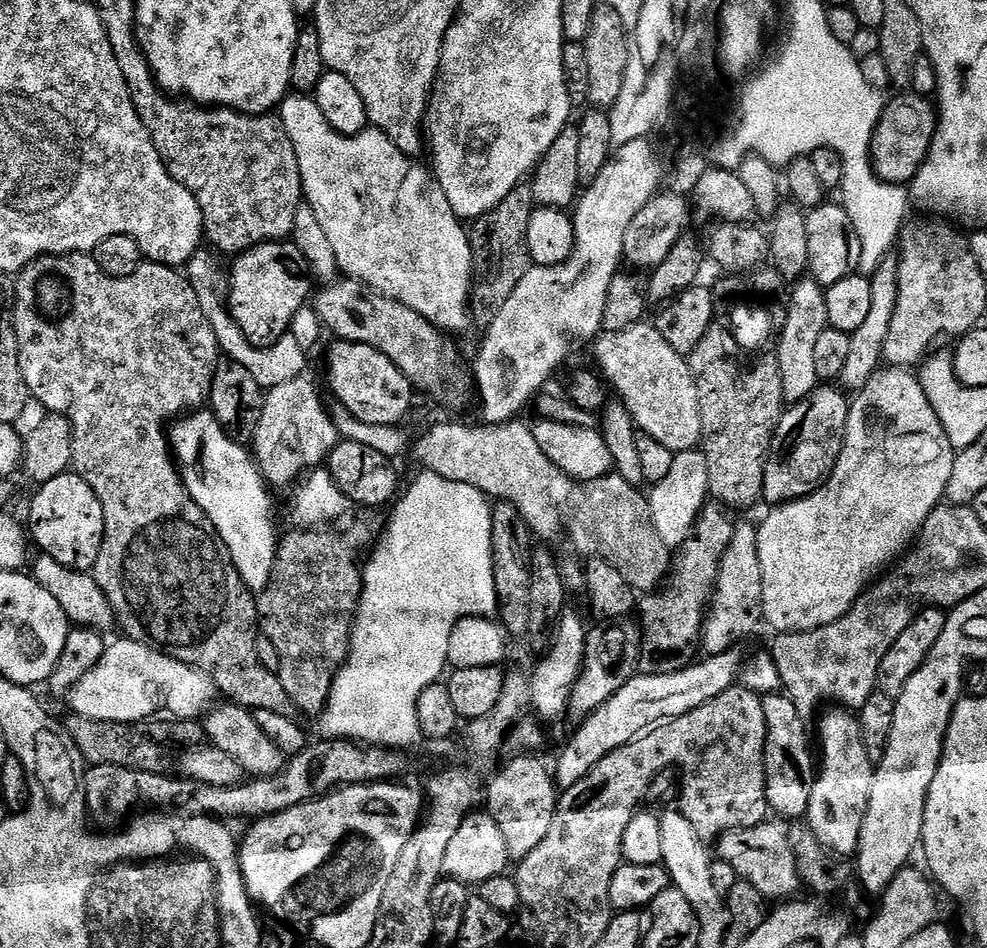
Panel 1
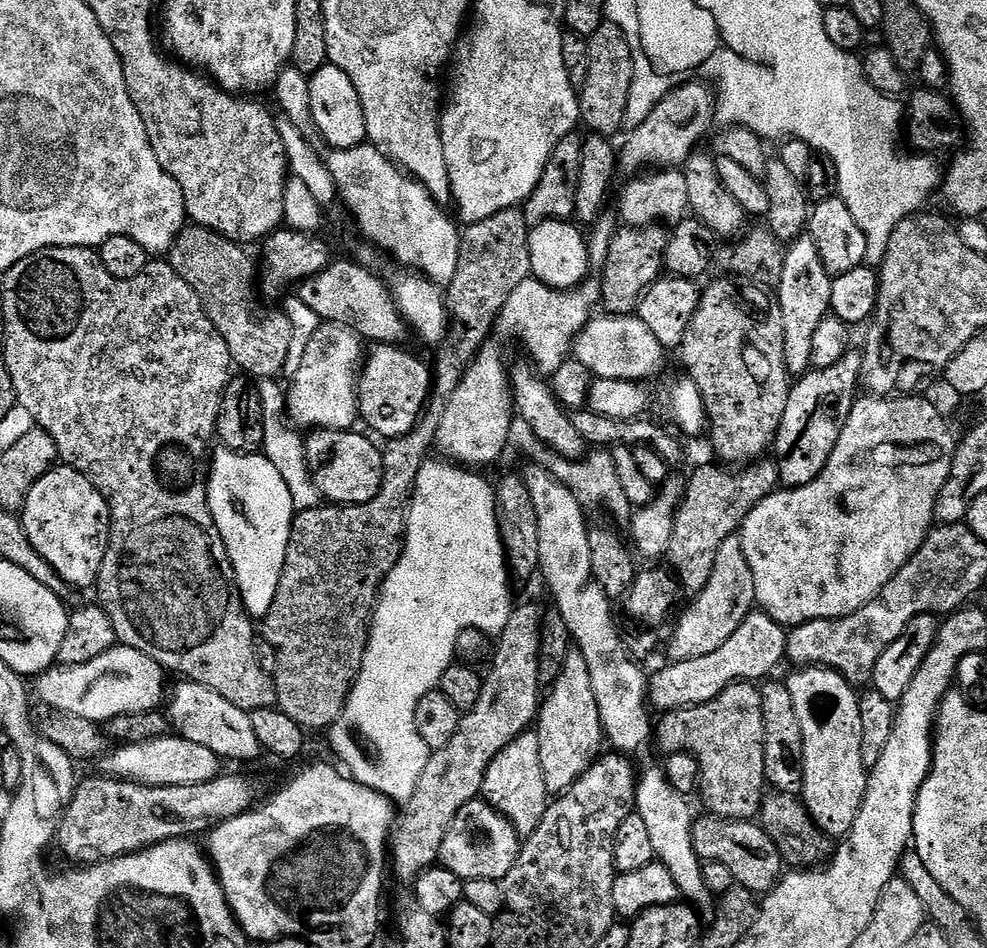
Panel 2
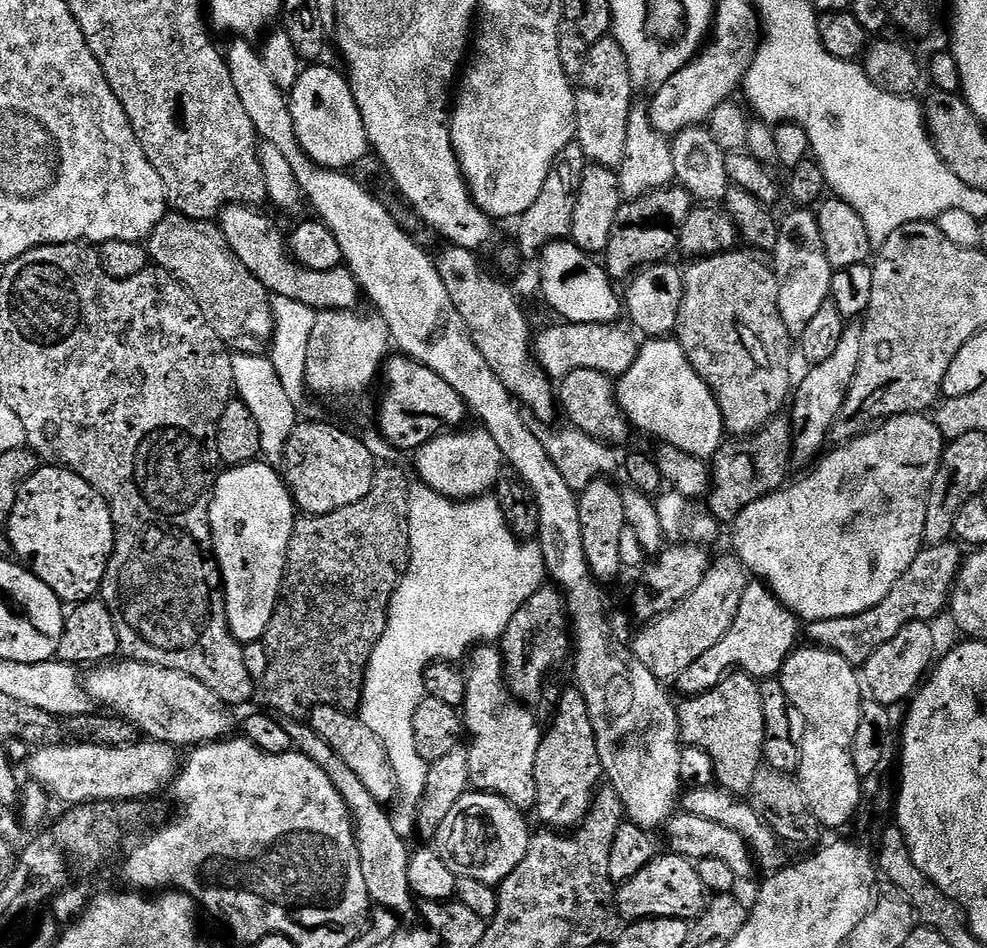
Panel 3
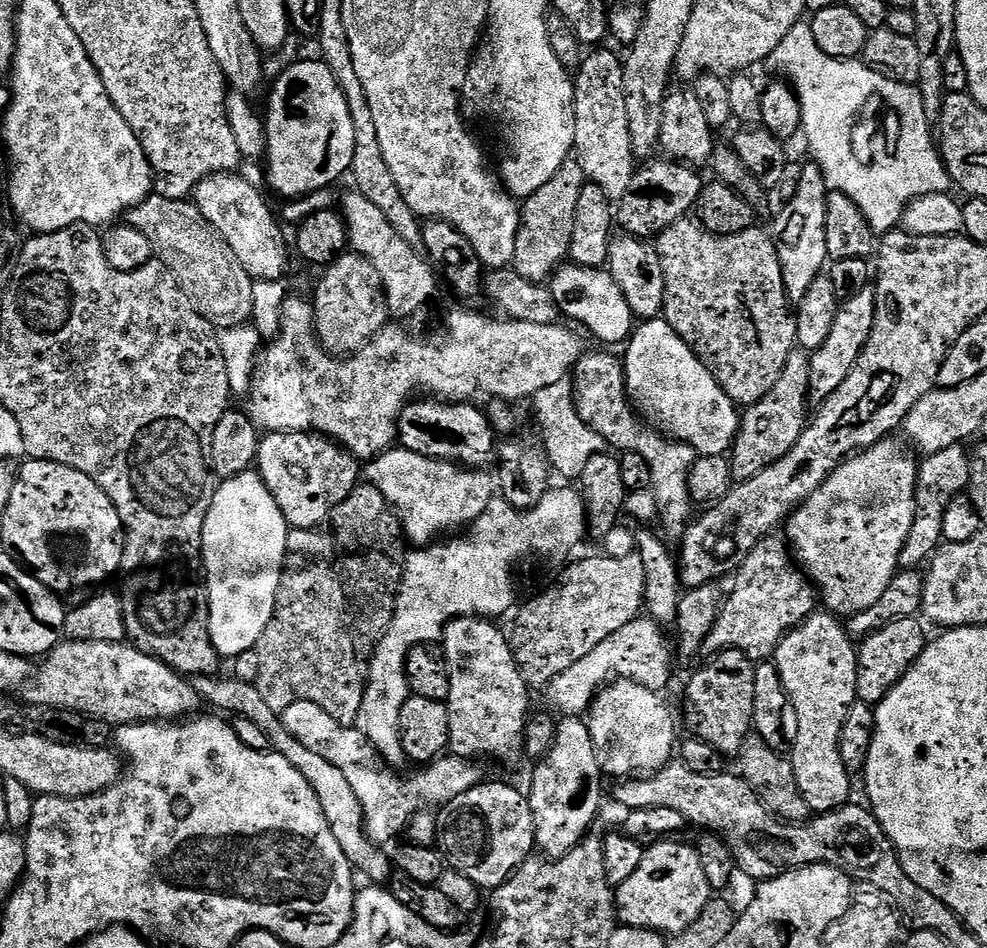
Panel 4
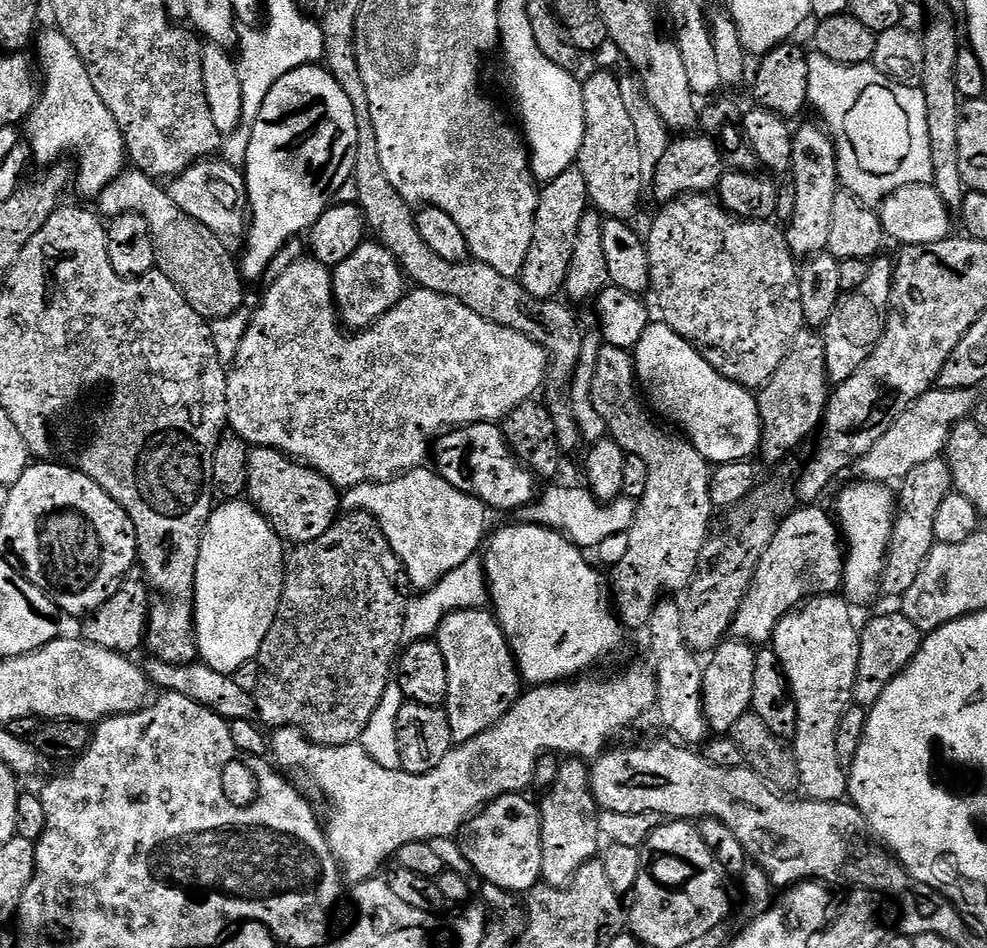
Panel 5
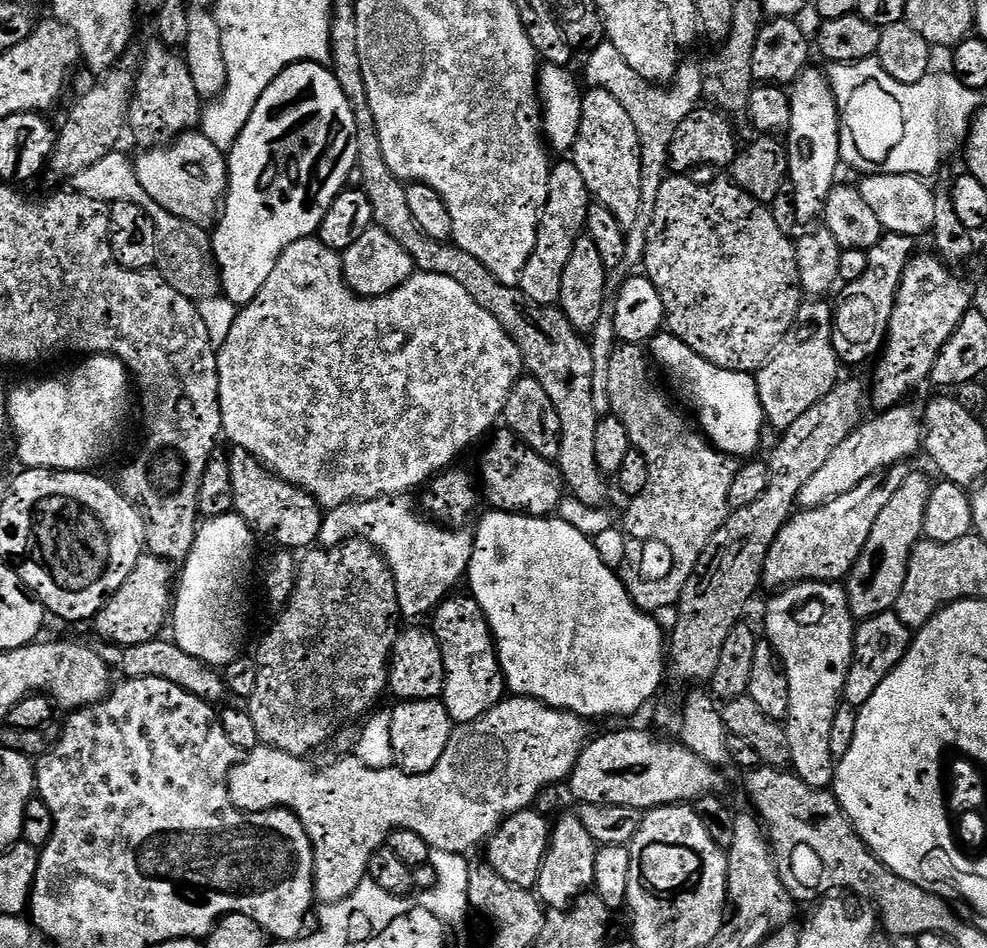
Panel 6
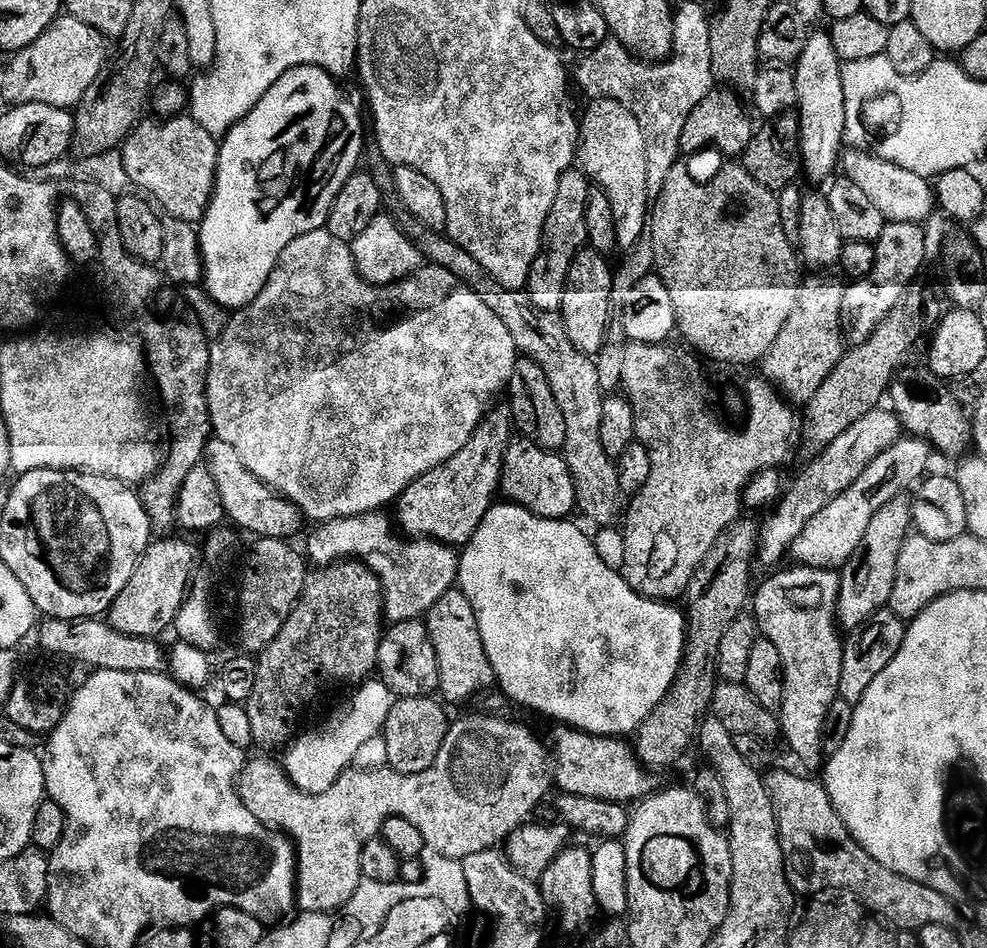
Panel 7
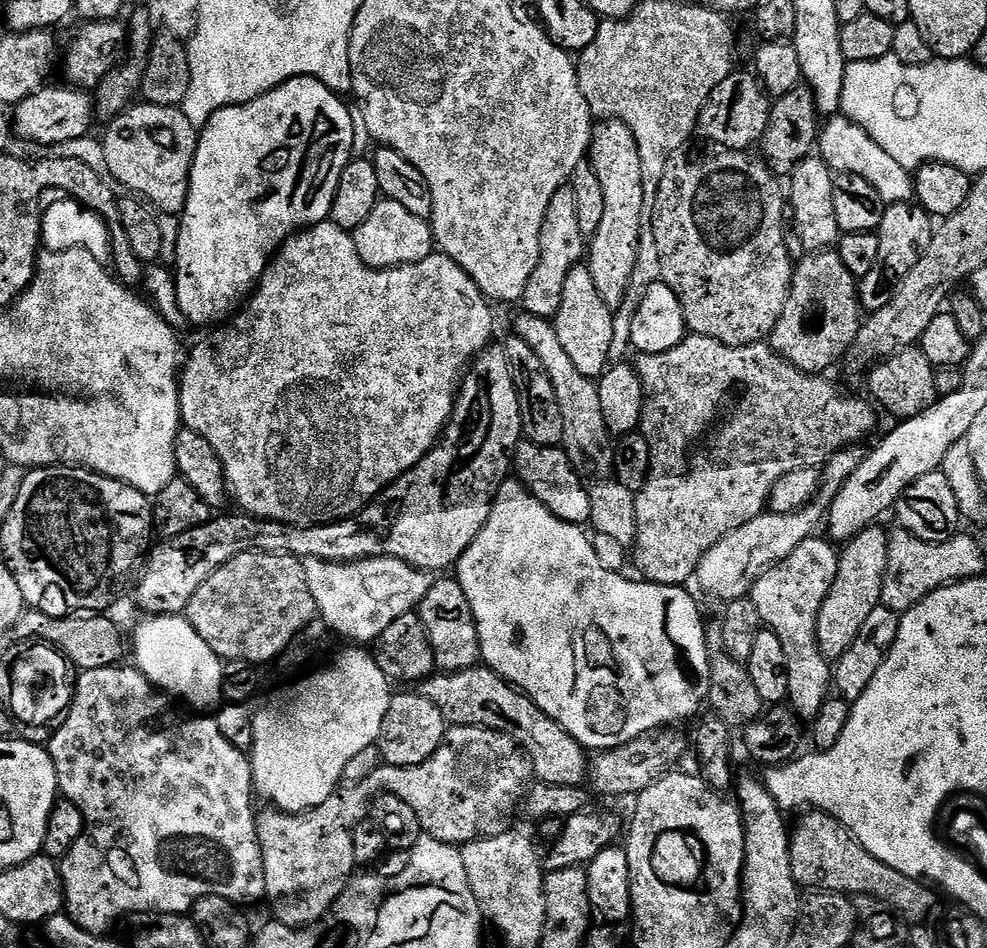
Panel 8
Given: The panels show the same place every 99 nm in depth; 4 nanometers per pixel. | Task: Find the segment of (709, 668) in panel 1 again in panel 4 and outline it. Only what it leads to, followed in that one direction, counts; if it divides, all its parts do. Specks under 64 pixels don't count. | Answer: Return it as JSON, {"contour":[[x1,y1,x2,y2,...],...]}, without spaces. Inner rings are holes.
{"contour":[[769,534,760,540,758,546,754,546,754,550,750,550,746,562,742,562,734,579,736,581,732,584,732,592,730,588,714,629,714,641,716,640,717,649,736,648,753,662,767,661,769,658,775,657,776,648,783,642,784,637,817,611,817,589,798,567,793,553,790,551,790,545,783,535]]}

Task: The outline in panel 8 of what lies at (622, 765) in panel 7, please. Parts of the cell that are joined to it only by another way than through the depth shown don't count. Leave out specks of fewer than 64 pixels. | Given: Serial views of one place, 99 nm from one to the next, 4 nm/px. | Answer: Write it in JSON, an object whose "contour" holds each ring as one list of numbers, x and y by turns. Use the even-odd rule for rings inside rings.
{"contour":[[477,666,461,672,433,674,419,685,418,692,438,708,449,725,492,728,515,741,530,765,531,775,539,783,577,786,585,783,590,763,585,749,563,732,530,697,516,691,491,668]]}

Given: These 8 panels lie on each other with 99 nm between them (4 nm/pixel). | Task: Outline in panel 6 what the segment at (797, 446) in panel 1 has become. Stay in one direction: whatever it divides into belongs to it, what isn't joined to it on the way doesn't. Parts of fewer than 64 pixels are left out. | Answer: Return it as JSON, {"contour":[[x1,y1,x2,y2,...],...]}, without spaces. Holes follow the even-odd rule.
{"contour":[[885,232,884,237,867,251,866,274,843,285,844,297,835,301,832,314,832,345,841,365,864,364,883,349,900,289,900,279,914,255,912,244,914,240,911,236]]}

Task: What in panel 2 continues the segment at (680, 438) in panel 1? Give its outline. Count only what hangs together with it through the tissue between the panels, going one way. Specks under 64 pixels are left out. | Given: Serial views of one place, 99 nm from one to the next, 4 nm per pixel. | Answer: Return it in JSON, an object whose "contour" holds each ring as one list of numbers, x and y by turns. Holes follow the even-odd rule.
{"contour":[[607,314,597,315,589,320,588,325,580,331,574,345,574,358,590,370,593,377,602,380,634,380,637,382,649,382,664,368,664,356,666,349,650,334,646,322,640,320,639,315,634,316,610,316]]}

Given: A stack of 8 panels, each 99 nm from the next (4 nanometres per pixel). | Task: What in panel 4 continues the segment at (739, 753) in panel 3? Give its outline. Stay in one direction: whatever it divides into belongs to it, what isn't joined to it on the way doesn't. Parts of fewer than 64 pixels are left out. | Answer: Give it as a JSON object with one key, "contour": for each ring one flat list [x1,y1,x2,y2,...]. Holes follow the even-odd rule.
{"contour":[[736,648,716,655,720,656,714,657,705,668,698,669,688,680,688,689,684,692,684,720,695,739,710,742,710,746,714,746,724,757,732,758,754,732,756,664]]}

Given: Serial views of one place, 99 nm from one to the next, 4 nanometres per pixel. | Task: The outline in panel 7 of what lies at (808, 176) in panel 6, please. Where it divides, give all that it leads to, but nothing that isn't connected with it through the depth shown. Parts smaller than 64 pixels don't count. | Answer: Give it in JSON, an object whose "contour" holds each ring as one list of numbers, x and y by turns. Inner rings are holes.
{"contour":[[827,31,816,32,813,36,811,33,805,39,804,49,800,59,795,61,794,71,798,86,795,111,800,118,802,168,810,179,827,181,833,175,831,172,837,171,840,153,846,144,844,137,846,90,842,90,842,62,834,50,834,42]]}

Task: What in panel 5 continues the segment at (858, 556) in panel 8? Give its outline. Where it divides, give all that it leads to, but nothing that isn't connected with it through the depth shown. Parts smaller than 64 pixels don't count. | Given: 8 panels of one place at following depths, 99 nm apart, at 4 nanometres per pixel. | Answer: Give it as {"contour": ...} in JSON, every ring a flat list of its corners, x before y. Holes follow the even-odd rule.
{"contour":[[937,458,922,462,922,466,914,466,914,470,910,470,910,474,904,477,899,488,896,525,888,543,884,570,878,581,882,592,896,598,904,597,906,590,910,590,910,585,918,578,930,550,937,544,934,518,938,515,938,506,942,506,944,499,954,490,952,471,947,459]]}

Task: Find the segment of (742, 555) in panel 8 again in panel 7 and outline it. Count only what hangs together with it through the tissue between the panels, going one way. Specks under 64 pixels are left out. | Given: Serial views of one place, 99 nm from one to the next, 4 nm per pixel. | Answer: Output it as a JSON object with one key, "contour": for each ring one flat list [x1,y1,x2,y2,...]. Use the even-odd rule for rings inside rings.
{"contour":[[877,410,866,414,866,418,858,418,846,434,838,434,834,442,823,445,821,456,816,456,800,473,796,476,796,481,787,485,784,499,776,505,774,511,767,517,764,528,758,532,758,560,768,567,768,570,775,569,776,564,783,556,787,557,792,551,792,544,806,530,806,522,814,518,814,514,819,514,821,510,826,510,826,506,842,490,850,490,858,478,862,478,862,470,882,454,890,446,894,446,896,441,901,439,902,429,900,419,891,410]]}

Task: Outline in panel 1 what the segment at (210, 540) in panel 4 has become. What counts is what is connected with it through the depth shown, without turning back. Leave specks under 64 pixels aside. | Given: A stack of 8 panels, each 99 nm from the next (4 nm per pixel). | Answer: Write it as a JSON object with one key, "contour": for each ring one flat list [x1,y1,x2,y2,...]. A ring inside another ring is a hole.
{"contour":[[196,410,177,419,170,428,170,448,188,492,214,522,242,582,253,594,263,592,274,570,278,532,276,536,273,493,253,453,224,433,211,410]]}

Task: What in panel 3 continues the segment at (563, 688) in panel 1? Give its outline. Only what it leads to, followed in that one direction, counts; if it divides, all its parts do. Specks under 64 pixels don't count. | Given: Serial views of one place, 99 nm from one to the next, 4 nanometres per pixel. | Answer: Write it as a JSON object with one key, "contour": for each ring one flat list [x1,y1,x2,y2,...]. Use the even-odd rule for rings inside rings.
{"contour":[[569,688,562,692,557,712,540,737,538,758,534,766,534,778,538,786,534,812,535,815,540,815,540,820,544,823,541,825,552,830,575,829,592,807,601,783,599,780,602,780,598,746,586,698,579,688]]}

